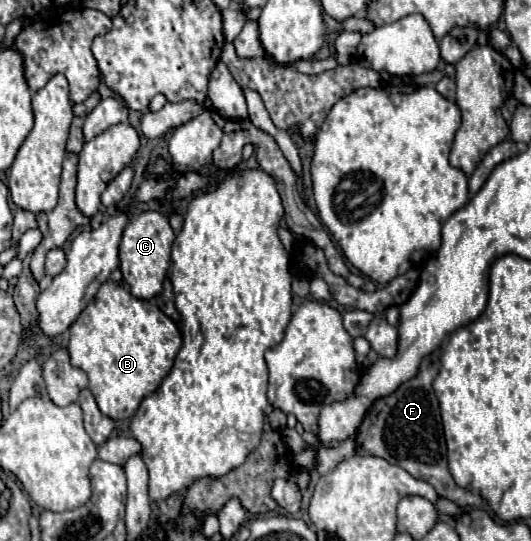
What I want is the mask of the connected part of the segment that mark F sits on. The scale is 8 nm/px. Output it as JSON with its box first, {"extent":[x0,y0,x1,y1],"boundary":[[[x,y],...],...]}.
{"extent":[355,359,479,507],"boundary":[[[423,359],[415,377],[401,383],[391,395],[377,399],[357,431],[355,451],[359,455],[377,455],[393,465],[403,467],[415,479],[431,483],[439,497],[445,497],[459,507],[477,505],[479,499],[471,491],[461,489],[453,481],[447,467],[447,447],[443,437],[439,401],[433,391],[435,375],[437,371],[433,369],[433,363],[429,359]]]}

